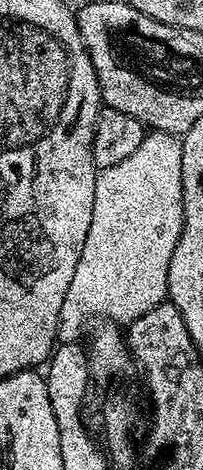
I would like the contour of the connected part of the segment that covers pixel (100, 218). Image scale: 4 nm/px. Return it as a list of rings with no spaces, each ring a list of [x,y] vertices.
[[[151,131],[144,136],[141,147],[129,155],[129,159],[117,163],[117,167],[96,172],[93,219],[89,223],[89,235],[85,235],[85,247],[81,247],[81,259],[77,259],[77,271],[73,271],[73,283],[69,283],[65,303],[61,303],[59,326],[55,332],[59,345],[76,344],[80,340],[79,328],[94,317],[103,317],[99,319],[111,323],[130,323],[168,300],[169,261],[183,230],[182,166],[180,138]]]

